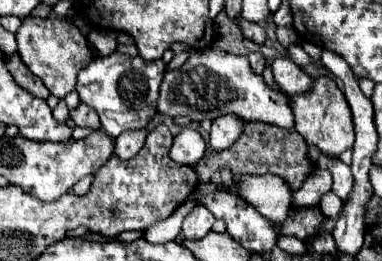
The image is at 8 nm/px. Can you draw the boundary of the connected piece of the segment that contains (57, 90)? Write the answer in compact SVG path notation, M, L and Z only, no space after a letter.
M24 18L22 26L16 32L18 54L24 64L46 84L50 94L64 98L76 86L76 74L84 68L92 58L94 52L86 42L86 36L68 20L64 18Z

